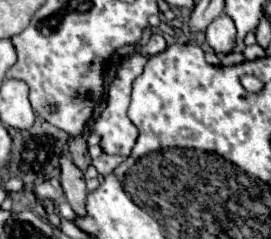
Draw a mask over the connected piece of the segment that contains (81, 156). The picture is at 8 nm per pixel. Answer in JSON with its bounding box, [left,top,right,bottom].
[70,136,92,172]

